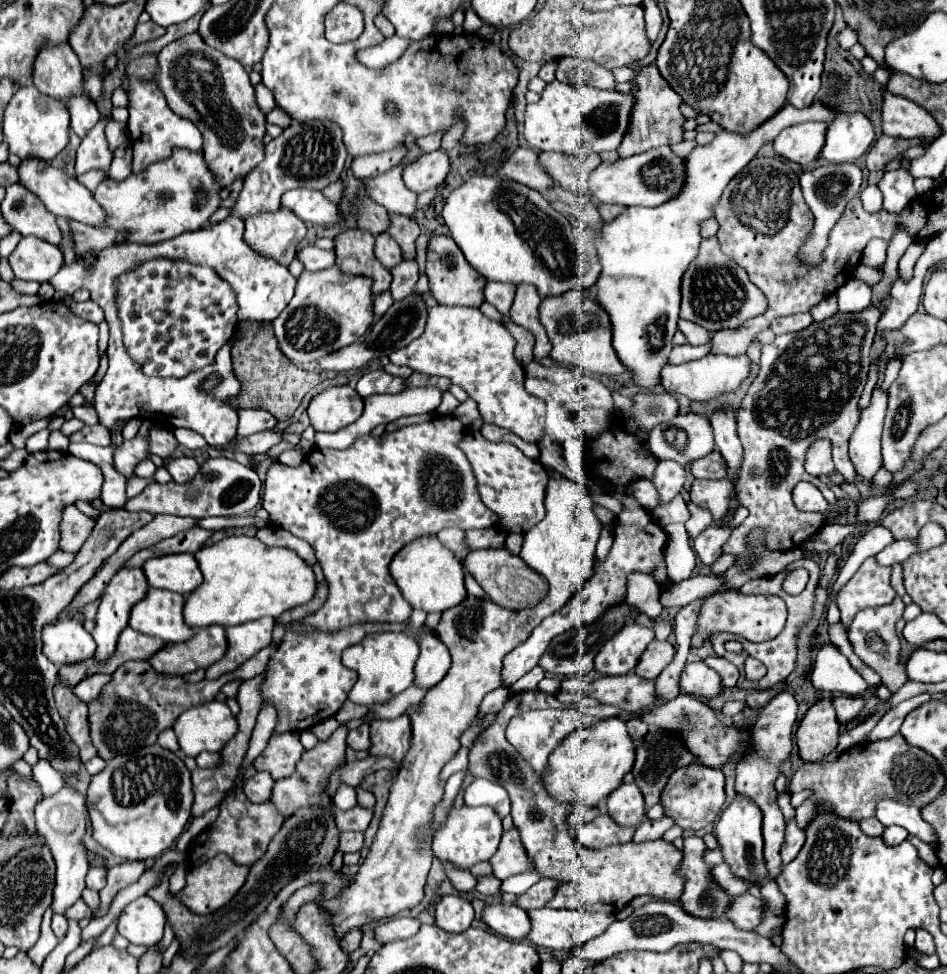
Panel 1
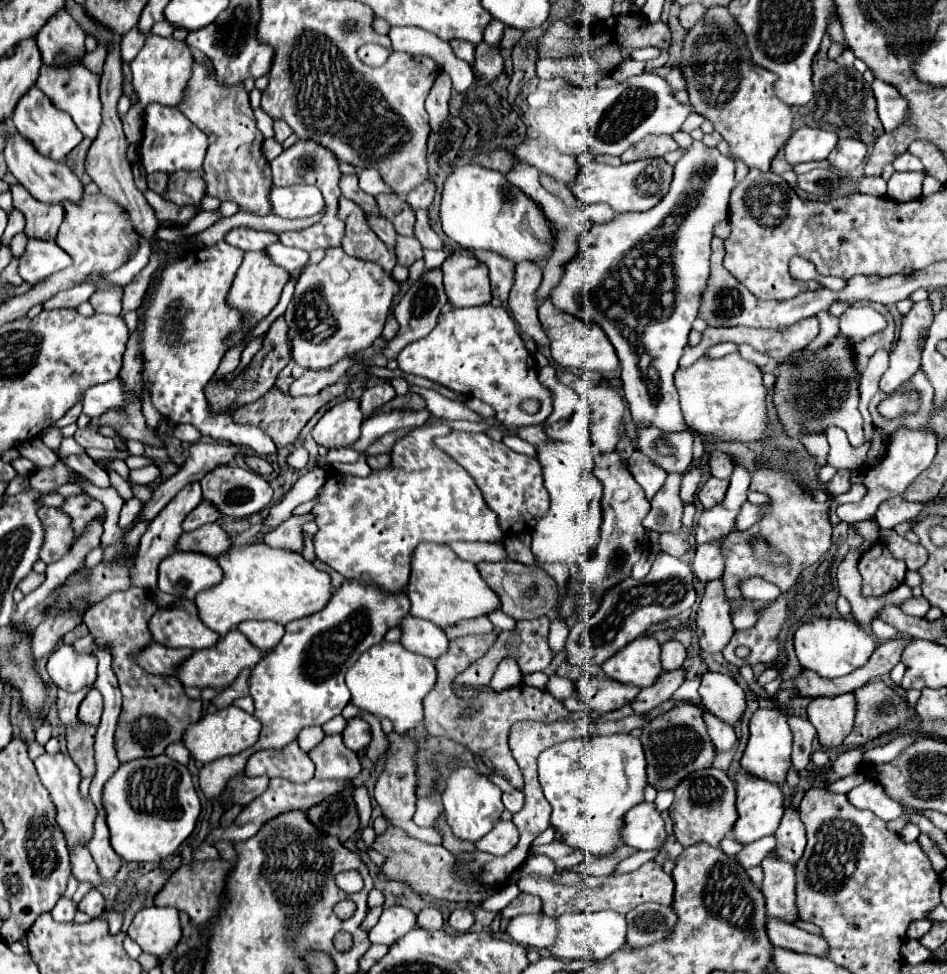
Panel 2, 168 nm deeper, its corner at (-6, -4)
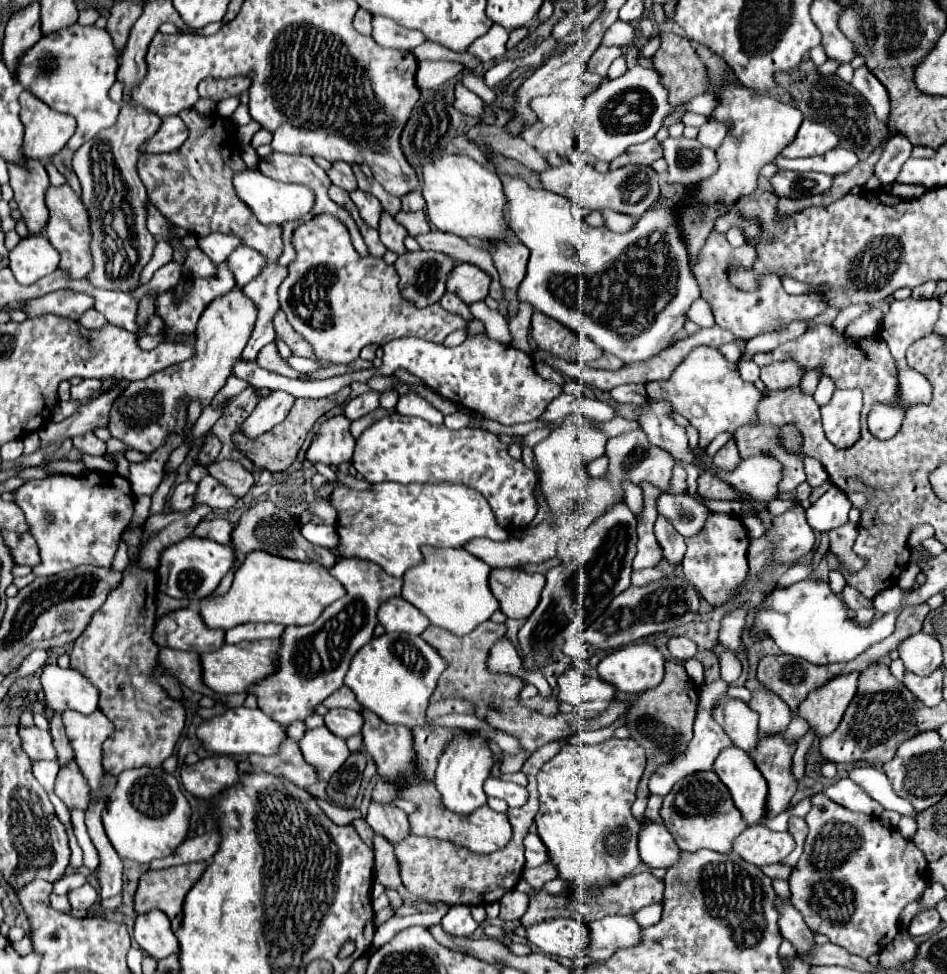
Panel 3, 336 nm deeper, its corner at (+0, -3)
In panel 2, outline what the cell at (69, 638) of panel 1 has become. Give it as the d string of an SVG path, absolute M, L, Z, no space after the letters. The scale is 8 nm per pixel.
M61 644L49 656L47 672L57 688L67 692L79 692L83 688L93 688L97 680L97 658L93 654L77 656L73 646Z

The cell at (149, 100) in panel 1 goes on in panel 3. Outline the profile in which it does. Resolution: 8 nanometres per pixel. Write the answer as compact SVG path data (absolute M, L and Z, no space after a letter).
M171 115L171 117L161 117L163 123L159 127L159 131L147 139L147 143L143 143L141 153L171 153L171 151L179 151L179 147L187 141L189 129L187 125L181 121L181 117Z

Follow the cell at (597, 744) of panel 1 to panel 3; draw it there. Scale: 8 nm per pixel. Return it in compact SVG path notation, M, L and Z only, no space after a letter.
M611 737L603 743L597 743L597 745L567 745L563 747L553 759L549 759L537 773L537 783L539 783L539 793L541 793L541 805L539 805L539 813L535 817L535 823L537 823L537 833L541 837L541 841L545 843L545 847L549 849L549 855L551 855L551 863L557 867L559 871L559 877L561 879L567 879L567 881L573 881L573 887L575 891L579 891L581 895L587 895L589 891L599 891L601 887L607 887L609 883L617 883L621 881L623 877L627 877L639 863L639 853L637 853L637 833L639 833L639 825L637 819L633 817L631 813L631 805L633 801L637 799L637 785L641 781L641 775L643 775L643 769L645 769L645 751L643 747L639 747L639 743L635 743L633 739L617 739L617 737Z

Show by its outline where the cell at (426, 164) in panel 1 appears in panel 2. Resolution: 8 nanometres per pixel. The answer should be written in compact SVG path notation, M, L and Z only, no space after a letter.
M427 180L425 184L417 186L413 192L409 192L405 196L405 200L409 202L409 206L413 206L413 210L419 210L419 208L429 208L429 204L433 202L433 194L435 194L435 186Z

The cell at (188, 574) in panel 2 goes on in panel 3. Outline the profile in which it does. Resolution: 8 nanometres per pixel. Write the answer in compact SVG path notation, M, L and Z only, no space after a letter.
M187 537L161 553L161 563L157 569L159 575L159 589L175 599L201 599L211 595L225 573L231 569L235 553L231 547L219 545L211 539Z

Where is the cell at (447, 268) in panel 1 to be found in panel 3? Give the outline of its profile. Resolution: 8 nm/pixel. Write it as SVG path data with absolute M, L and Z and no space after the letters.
M461 263L457 265L449 279L447 279L447 291L455 293L459 299L463 299L467 305L475 301L483 301L489 291L489 275L485 271L479 271L479 267Z

